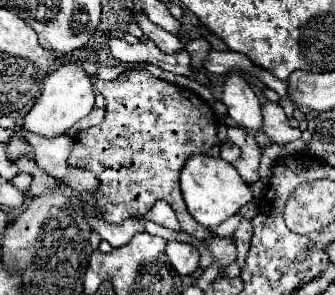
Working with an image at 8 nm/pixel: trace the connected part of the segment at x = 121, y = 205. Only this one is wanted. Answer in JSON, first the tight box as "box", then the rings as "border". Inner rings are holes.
{"box":[69,69,237,267],"border":[[[129,69],[115,81],[97,81],[95,85],[107,101],[105,117],[99,125],[89,127],[75,137],[69,167],[89,169],[99,177],[101,187],[95,193],[95,199],[103,219],[121,223],[129,217],[143,217],[153,201],[165,199],[177,213],[185,233],[205,239],[213,259],[221,261],[223,267],[233,263],[237,257],[233,239],[209,237],[209,229],[197,225],[189,215],[179,189],[179,173],[185,161],[195,153],[207,153],[211,147],[219,145],[219,123],[213,109],[193,91],[163,81],[145,69]]]}

